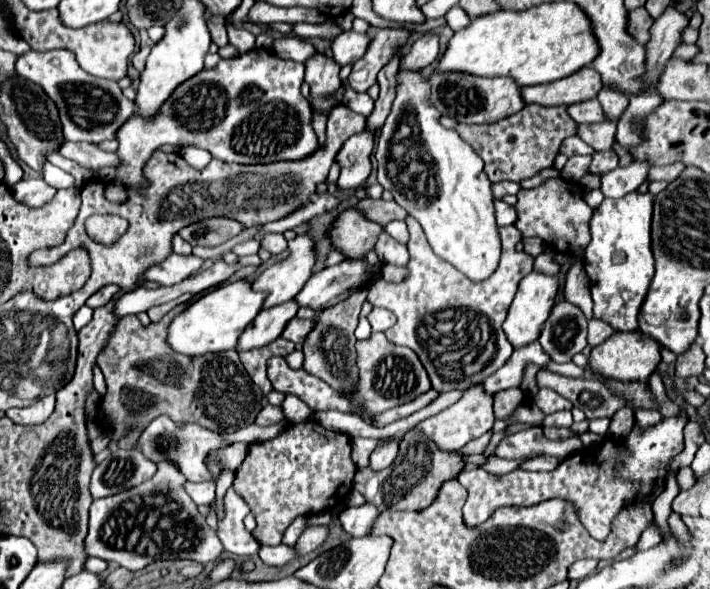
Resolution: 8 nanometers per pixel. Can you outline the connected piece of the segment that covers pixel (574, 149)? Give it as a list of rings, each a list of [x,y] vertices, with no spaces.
[[[571,136],[571,138],[565,138],[563,144],[561,144],[561,154],[565,156],[575,156],[575,154],[583,154],[583,156],[591,156],[595,150],[585,144],[579,136]]]

